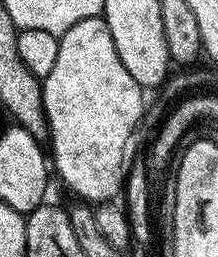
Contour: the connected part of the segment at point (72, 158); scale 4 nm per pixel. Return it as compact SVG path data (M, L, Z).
M105 18L85 19L76 25L72 25L72 29L68 29L59 38L60 53L56 57L56 65L52 68L52 73L48 73L48 77L42 80L42 97L44 99L44 109L46 110L46 120L50 126L50 137L48 140L48 151L52 156L52 171L58 179L71 191L78 201L85 201L91 205L104 203L115 198L114 194L121 192L124 187L124 159L122 163L122 154L126 151L126 142L130 139L130 134L134 131L134 126L142 119L142 95L144 89L132 77L132 73L128 73L128 69L124 69L124 61L120 61L120 57L116 53L116 45L112 41L112 33L108 29Z

